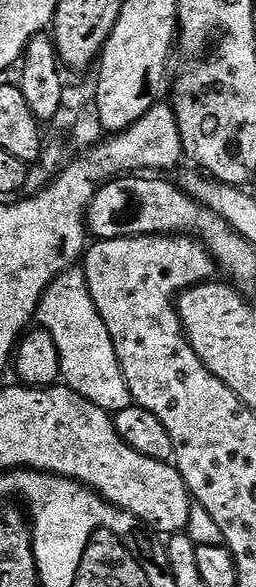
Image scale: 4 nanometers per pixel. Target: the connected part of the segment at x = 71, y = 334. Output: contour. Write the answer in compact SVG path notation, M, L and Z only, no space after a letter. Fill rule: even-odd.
M81 270L65 271L52 281L52 285L47 287L46 292L42 295L36 319L37 322L42 322L39 324L45 331L52 333L52 341L56 341L56 349L60 349L60 369L65 386L80 393L80 397L92 401L92 405L111 413L132 406L132 400L124 381L124 373L120 369L120 361L116 357L116 349L112 345L112 337L108 333L108 329L101 326L96 318L92 293L88 289L85 274Z

